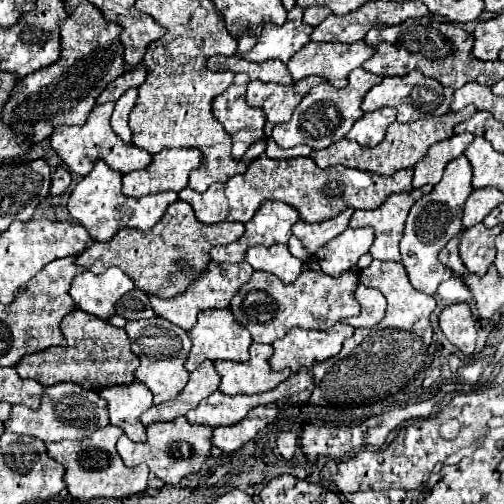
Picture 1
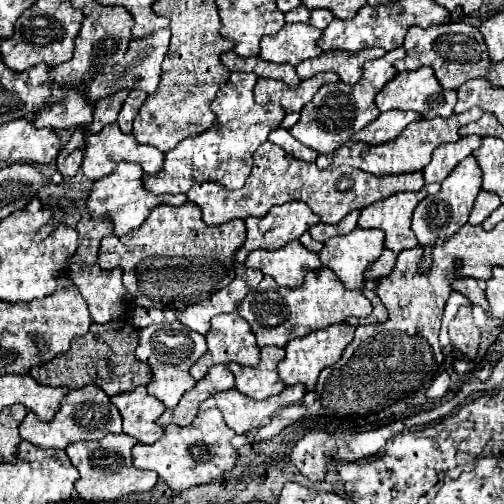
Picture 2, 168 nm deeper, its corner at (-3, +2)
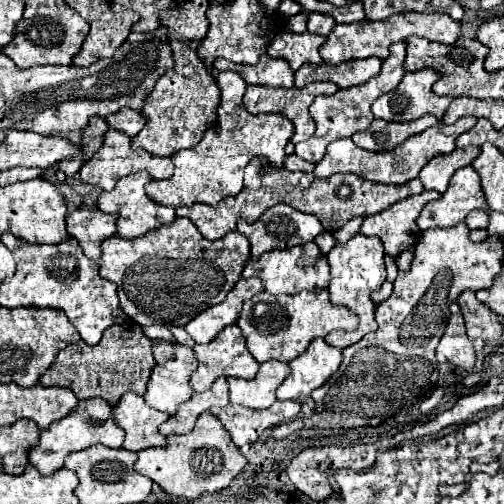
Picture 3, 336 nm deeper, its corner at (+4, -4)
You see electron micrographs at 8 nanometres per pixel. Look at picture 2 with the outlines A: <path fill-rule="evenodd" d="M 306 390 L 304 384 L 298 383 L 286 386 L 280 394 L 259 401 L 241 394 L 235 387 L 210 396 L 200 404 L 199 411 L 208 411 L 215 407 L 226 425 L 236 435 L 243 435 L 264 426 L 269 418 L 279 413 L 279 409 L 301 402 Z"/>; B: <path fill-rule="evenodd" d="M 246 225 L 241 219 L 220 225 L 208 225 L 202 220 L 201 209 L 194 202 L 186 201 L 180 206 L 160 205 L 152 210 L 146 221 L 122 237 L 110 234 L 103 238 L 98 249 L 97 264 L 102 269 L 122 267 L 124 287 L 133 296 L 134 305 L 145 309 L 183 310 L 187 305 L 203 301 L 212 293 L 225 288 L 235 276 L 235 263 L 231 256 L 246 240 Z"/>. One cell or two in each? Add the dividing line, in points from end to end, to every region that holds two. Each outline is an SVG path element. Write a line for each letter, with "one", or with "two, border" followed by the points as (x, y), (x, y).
A: one
B: one

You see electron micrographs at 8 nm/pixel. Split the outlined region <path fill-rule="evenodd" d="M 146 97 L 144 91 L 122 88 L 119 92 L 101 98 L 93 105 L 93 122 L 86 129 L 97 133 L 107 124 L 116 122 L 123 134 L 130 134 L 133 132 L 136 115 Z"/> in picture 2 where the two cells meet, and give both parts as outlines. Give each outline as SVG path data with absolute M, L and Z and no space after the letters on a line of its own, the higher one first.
M122 88L119 92L112 93L110 96L95 102L95 105L93 105L93 122L86 129L89 132L97 133L107 124L116 122L122 104L130 92L131 89Z
M135 89L131 90L128 97L126 97L126 100L124 100L122 109L120 109L116 120L116 123L123 134L130 134L133 132L134 120L136 115L138 115L138 111L142 107L142 104L146 101L146 97L147 95L144 91Z

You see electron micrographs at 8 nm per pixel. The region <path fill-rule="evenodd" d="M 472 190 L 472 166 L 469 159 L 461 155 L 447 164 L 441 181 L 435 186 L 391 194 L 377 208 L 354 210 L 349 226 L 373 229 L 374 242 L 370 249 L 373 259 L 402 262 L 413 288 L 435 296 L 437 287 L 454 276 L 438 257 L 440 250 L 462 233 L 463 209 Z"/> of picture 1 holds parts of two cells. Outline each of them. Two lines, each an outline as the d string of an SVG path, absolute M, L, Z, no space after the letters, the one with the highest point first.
M461 155L447 164L441 181L435 184L432 192L421 196L410 209L400 242L400 255L409 282L416 290L435 296L437 287L454 276L438 257L440 250L462 233L463 209L472 190L472 166L469 159Z
M426 185L415 188L411 192L400 192L398 194L391 194L381 206L374 209L360 209L354 210L352 218L349 221L351 228L370 227L374 231L374 242L371 245L370 253L373 259L383 261L401 262L400 242L403 239L404 226L407 215L413 204L425 194L432 192L434 186Z

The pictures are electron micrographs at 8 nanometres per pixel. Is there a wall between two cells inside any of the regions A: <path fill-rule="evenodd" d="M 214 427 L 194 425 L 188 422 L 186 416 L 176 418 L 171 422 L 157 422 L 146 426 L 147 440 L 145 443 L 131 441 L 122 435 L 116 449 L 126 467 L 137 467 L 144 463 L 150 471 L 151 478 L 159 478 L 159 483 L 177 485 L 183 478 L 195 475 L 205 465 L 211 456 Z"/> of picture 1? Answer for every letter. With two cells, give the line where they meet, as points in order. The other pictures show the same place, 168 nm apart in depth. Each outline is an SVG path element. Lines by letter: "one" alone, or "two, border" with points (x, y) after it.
A: one

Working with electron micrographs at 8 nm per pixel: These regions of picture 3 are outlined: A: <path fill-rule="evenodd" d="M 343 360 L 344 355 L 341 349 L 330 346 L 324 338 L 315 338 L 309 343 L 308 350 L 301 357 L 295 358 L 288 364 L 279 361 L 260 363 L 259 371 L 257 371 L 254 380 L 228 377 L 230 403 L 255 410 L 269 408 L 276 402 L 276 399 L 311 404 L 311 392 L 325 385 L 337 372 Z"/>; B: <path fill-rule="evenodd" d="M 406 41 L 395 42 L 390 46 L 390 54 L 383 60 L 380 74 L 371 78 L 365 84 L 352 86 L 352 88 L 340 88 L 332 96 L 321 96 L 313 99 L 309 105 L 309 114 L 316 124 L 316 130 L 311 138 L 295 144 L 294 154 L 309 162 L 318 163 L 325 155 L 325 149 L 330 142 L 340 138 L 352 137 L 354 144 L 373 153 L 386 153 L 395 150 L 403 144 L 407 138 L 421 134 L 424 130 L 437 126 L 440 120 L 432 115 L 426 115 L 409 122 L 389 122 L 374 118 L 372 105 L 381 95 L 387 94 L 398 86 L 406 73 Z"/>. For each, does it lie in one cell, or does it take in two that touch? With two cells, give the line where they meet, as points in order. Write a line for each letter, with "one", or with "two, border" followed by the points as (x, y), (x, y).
A: two, border (288, 364), (290, 372), (276, 388), (276, 398)
B: two, border (374, 118), (363, 131), (356, 131), (351, 136)

